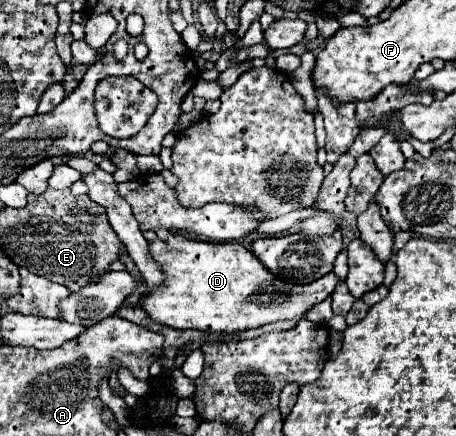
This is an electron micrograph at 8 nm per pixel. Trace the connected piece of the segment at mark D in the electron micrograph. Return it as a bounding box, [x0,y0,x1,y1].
[143,234,339,334]

